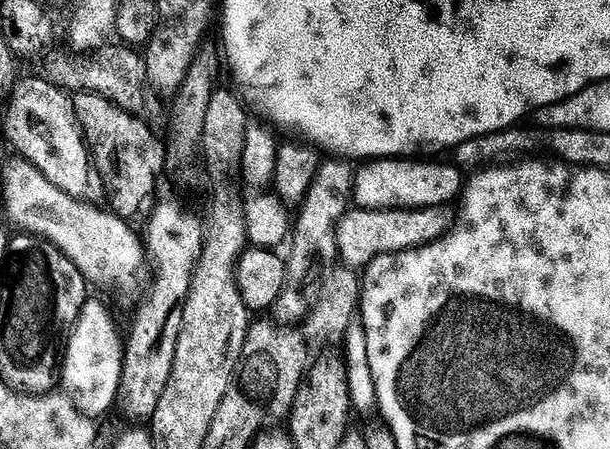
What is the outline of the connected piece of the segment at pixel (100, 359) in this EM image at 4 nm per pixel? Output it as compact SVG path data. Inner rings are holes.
M87 299L66 347L66 363L60 377L61 383L70 387L68 392L74 403L87 416L99 418L115 407L122 389L123 355L124 342L118 338L118 328L109 310L98 300Z

